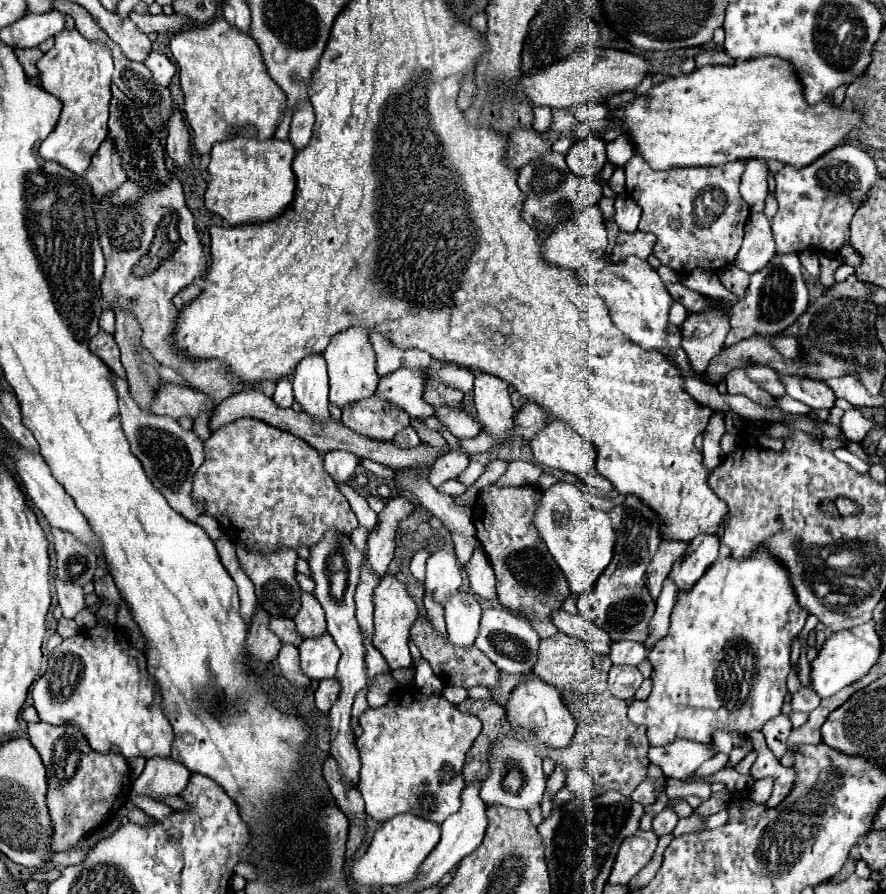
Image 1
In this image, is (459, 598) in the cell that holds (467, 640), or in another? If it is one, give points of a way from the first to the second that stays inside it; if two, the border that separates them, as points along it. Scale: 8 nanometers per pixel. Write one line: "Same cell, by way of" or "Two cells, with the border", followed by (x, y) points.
Same cell, by way of (461, 609)

